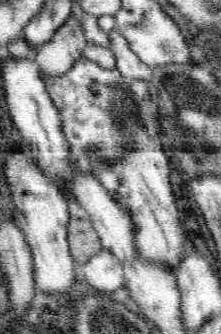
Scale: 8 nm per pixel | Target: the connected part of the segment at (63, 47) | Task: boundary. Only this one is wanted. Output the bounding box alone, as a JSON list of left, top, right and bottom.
[32,16,87,77]

